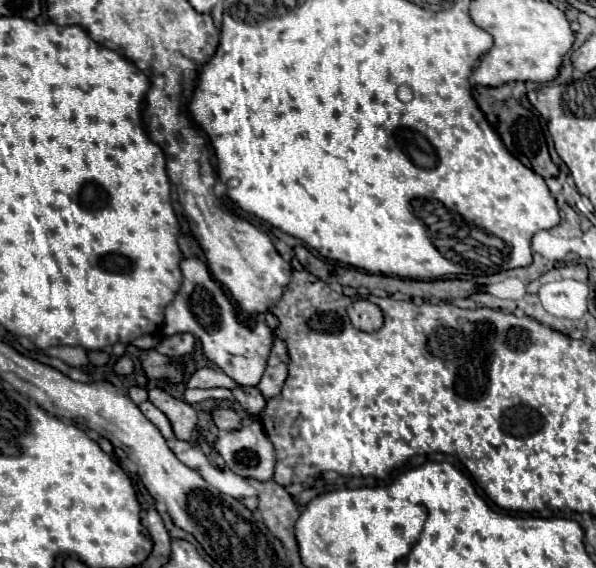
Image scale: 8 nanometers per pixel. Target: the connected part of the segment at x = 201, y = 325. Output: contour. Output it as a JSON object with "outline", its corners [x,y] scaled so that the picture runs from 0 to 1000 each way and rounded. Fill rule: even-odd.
{"outline":[[[332,454],[305,458],[302,465],[309,493],[299,521],[282,535],[279,563],[272,577],[272,592],[292,592],[319,585],[329,595],[336,595],[342,623],[389,669],[396,669],[406,680],[430,680],[446,651],[450,623],[460,609],[456,581],[446,567],[426,567],[426,570],[406,570],[396,556],[396,546],[369,500],[362,500],[346,472],[342,461]]]}

